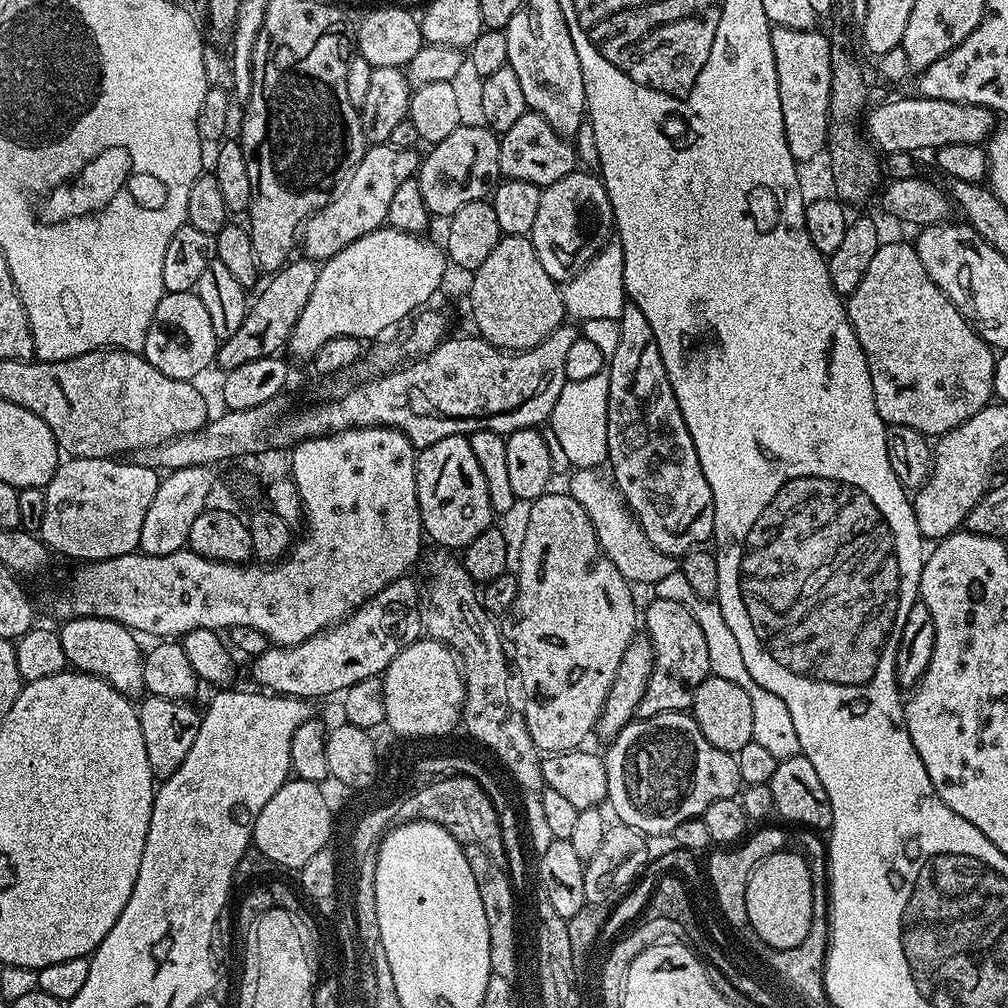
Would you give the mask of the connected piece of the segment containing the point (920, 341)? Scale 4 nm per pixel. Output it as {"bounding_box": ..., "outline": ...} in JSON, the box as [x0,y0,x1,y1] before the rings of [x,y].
{"bounding_box":[846,243,996,438],"outline":[[[881,243],[878,254],[874,254],[874,258],[870,258],[870,266],[866,266],[866,274],[862,274],[862,282],[858,282],[858,290],[854,290],[851,296],[847,297],[846,307],[852,328],[856,331],[858,342],[866,354],[866,362],[870,370],[870,382],[874,386],[874,402],[878,406],[878,414],[884,419],[885,425],[910,426],[914,430],[921,432],[924,436],[939,438],[950,430],[954,430],[954,426],[966,422],[974,414],[978,414],[978,410],[988,407],[994,396],[992,390],[994,386],[994,366],[996,365],[994,349],[992,345],[986,343],[976,333],[976,329],[968,323],[965,316],[952,305],[950,298],[946,298],[943,290],[928,277],[926,266],[922,266],[922,258],[918,258],[916,249],[911,243]]]}

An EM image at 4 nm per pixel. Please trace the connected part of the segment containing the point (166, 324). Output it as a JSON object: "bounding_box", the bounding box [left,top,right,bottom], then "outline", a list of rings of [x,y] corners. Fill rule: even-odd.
{"bounding_box":[142,292,218,381],"outline":[[[170,292],[164,295],[158,302],[158,306],[152,310],[150,330],[144,334],[144,346],[142,355],[162,374],[166,374],[172,380],[195,381],[195,376],[200,376],[209,367],[213,367],[216,359],[218,337],[214,334],[214,326],[210,326],[210,314],[206,306],[202,306],[202,298],[191,292]]]}

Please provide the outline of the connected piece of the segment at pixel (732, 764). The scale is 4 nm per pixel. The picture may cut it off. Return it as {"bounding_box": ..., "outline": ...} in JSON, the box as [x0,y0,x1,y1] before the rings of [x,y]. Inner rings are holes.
{"bounding_box":[603,711,742,837],"outline":[[[687,711],[667,712],[666,714],[651,716],[645,720],[634,718],[617,736],[611,737],[609,744],[612,745],[609,746],[608,752],[605,751],[603,753],[604,765],[606,766],[606,782],[608,783],[607,803],[609,805],[612,804],[613,810],[616,811],[615,819],[619,823],[626,826],[634,826],[638,831],[644,833],[645,837],[667,837],[682,822],[703,817],[705,810],[714,802],[733,799],[741,791],[742,781],[738,774],[738,762],[735,755],[726,750],[718,750],[718,746],[710,746],[710,742],[706,742],[706,738],[702,734],[702,730],[698,730],[698,722]]]}

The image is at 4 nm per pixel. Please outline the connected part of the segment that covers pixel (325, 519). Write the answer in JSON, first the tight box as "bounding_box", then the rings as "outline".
{"bounding_box":[57,428,425,648],"outline":[[[351,428],[341,432],[331,432],[328,436],[315,436],[309,440],[299,441],[290,453],[292,453],[290,479],[295,482],[297,490],[300,491],[300,501],[304,504],[303,528],[305,528],[304,540],[297,539],[283,560],[277,560],[271,566],[261,566],[256,562],[230,564],[226,560],[208,560],[191,550],[181,550],[174,554],[162,554],[161,556],[146,556],[137,550],[130,554],[122,554],[118,558],[84,562],[77,567],[80,569],[73,574],[72,581],[64,588],[64,593],[57,598],[57,614],[60,615],[60,618],[97,616],[103,620],[116,620],[137,634],[149,632],[150,635],[156,636],[152,638],[176,638],[195,628],[229,630],[234,626],[252,626],[265,635],[269,645],[278,648],[289,648],[298,642],[306,642],[306,638],[319,632],[325,632],[333,624],[339,624],[341,620],[345,620],[355,608],[361,608],[369,598],[377,596],[390,582],[405,575],[409,571],[408,567],[415,562],[420,554],[420,540],[425,539],[425,534],[424,527],[420,524],[418,494],[416,493],[416,457],[418,452],[408,441],[406,434],[402,434],[396,428]]]}

